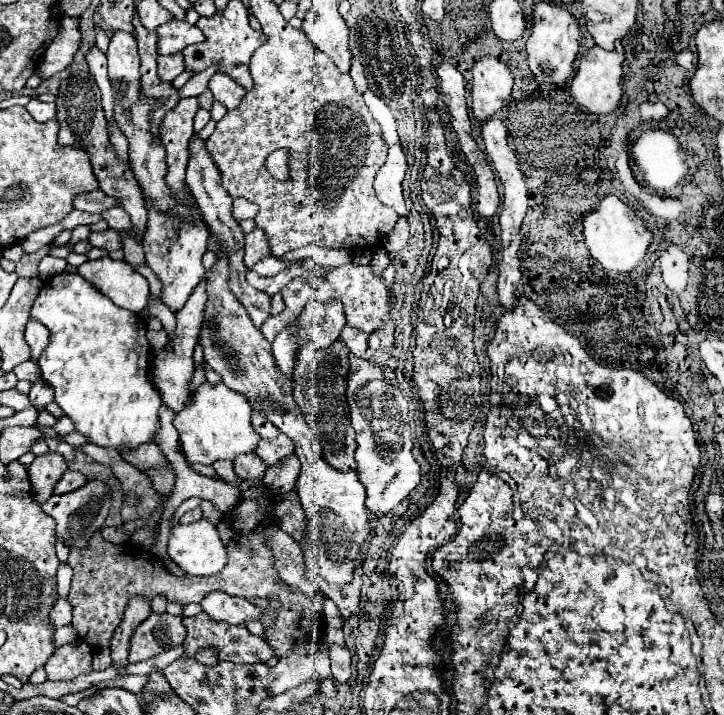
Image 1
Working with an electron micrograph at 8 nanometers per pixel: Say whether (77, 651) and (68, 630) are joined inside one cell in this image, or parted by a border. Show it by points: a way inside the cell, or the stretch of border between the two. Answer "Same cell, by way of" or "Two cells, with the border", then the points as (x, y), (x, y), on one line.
Two cells, with the border (57, 647), (63, 646), (67, 643), (75, 642), (79, 639)

